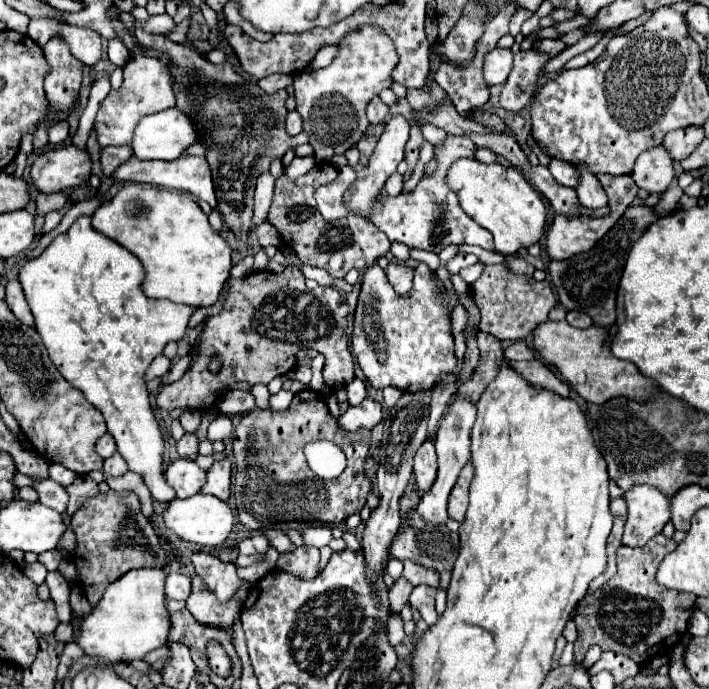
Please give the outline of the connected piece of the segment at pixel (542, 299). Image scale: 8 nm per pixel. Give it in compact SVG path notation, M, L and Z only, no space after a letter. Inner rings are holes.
M504 263L486 265L480 279L472 285L472 295L482 311L480 331L486 331L500 341L526 339L538 325L548 321L548 313L556 305L556 295L548 281L514 275Z

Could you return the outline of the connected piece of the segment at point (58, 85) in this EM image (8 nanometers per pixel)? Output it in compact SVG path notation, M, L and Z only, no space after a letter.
M54 35L42 50L50 67L48 79L44 79L46 97L50 101L48 115L54 115L70 109L78 97L84 77L84 63L70 53L70 47L62 35Z

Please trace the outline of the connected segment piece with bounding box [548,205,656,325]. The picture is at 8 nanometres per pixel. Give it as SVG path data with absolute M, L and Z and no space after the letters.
M628 207L628 211L620 217L620 221L606 233L606 237L586 255L572 257L568 261L552 261L550 277L556 285L556 293L560 303L566 309L578 309L592 317L596 325L612 325L616 321L616 291L626 265L628 251L632 245L644 235L648 225L656 221L656 213L650 207Z

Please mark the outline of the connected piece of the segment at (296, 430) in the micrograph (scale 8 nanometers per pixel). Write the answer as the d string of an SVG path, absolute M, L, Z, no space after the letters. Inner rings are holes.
M306 389L294 395L292 405L286 411L272 413L258 409L258 437L248 441L234 441L234 455L238 459L238 475L234 477L234 499L238 519L248 531L258 531L268 525L284 521L322 521L336 525L350 515L360 513L366 505L368 493L372 493L372 481L364 473L364 461L370 449L370 431L344 431L330 415L324 397L318 391ZM328 439L336 443L346 459L346 473L336 479L320 479L306 463L304 445L310 441Z

